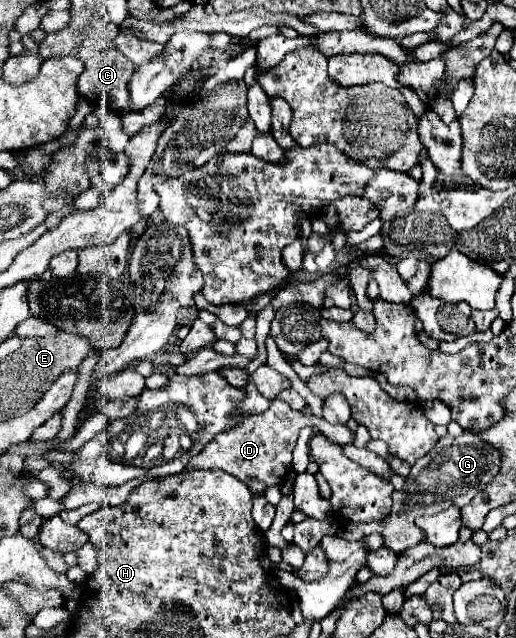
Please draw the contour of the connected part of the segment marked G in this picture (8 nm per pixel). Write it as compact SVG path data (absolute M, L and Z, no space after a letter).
M466 430L462 436L452 438L452 436L442 436L434 450L426 454L422 460L418 460L410 474L406 476L404 488L392 492L394 500L394 512L390 512L390 518L384 520L384 540L386 546L398 554L406 552L408 548L420 544L424 541L424 532L416 526L413 521L416 516L432 514L446 510L452 506L452 500L456 496L466 496L466 488L470 486L484 486L492 482L500 470L500 450L496 446L488 446L478 434Z

